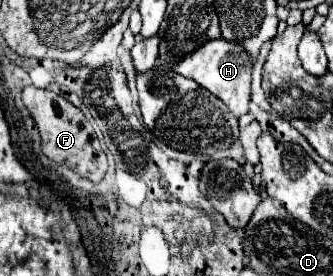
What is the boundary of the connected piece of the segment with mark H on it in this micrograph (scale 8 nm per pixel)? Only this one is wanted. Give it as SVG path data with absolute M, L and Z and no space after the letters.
M224 38L210 40L208 44L204 44L204 48L192 52L192 56L184 56L184 60L180 60L180 66L176 64L176 72L198 82L202 88L210 90L216 98L228 104L232 116L240 118L248 112L252 60L248 60L248 54L242 48L236 48L236 44L228 44Z

